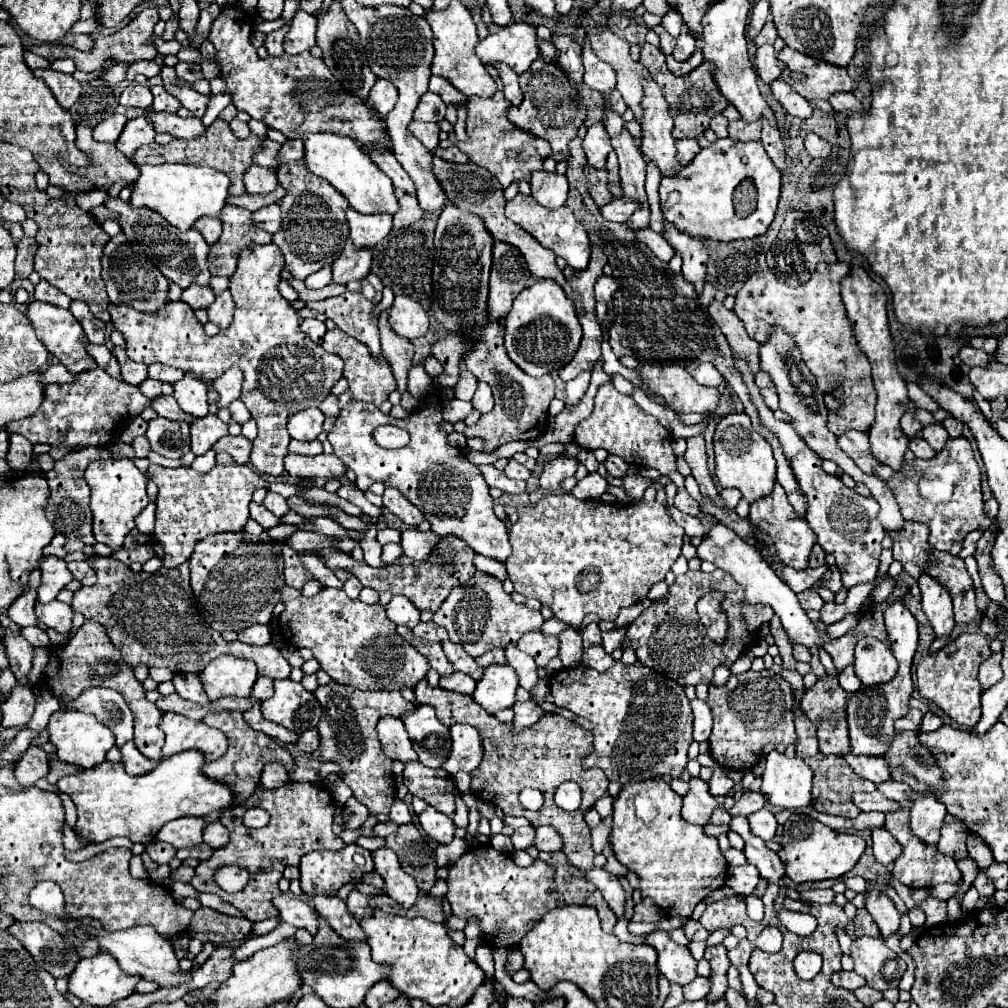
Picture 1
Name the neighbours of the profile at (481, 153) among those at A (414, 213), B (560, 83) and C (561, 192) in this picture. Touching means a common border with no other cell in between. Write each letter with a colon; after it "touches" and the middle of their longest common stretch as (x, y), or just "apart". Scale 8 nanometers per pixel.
A: apart
B: touches (528, 131)
C: touches (533, 172)

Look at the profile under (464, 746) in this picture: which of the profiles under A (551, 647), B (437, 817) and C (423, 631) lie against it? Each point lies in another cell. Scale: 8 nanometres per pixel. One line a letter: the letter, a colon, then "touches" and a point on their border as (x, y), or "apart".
A: apart
B: apart
C: apart

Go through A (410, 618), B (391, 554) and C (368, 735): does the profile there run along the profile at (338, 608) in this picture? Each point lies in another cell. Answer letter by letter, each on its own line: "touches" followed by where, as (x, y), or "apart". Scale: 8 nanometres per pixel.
A: touches (388, 617)
B: apart
C: touches (362, 689)

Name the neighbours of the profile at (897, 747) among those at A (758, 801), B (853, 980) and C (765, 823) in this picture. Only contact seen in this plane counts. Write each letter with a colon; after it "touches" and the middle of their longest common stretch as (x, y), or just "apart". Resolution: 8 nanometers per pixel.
A: apart
B: apart
C: apart

